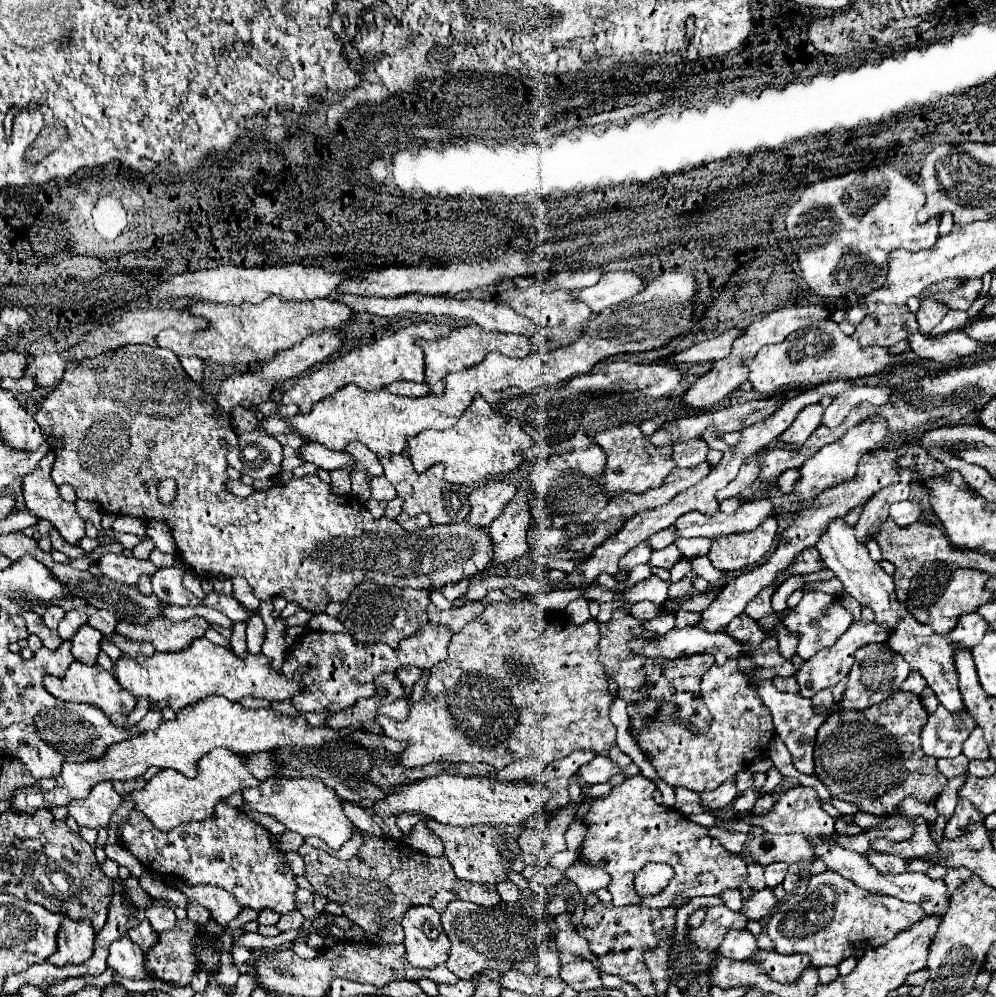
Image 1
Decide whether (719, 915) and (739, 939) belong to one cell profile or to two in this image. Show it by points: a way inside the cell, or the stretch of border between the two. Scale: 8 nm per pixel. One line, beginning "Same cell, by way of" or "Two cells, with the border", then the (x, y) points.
Two cells, with the border (718, 950), (722, 942), (722, 937), (725, 936), (725, 932), (727, 930), (747, 929)

